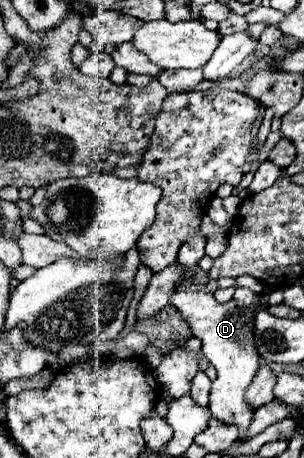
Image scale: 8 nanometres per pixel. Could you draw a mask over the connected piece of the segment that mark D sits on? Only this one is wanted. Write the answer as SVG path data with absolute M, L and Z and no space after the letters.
M177 290L173 292L173 296L169 296L169 304L179 310L183 320L189 324L193 336L203 342L203 354L217 370L217 380L211 386L209 398L211 414L225 424L235 424L241 430L239 436L243 436L253 418L253 410L245 404L243 394L259 368L259 354L253 346L253 312L261 306L267 306L267 296L263 294L259 302L251 308L241 308L235 304L235 300L221 304L213 298L213 294L207 292Z

